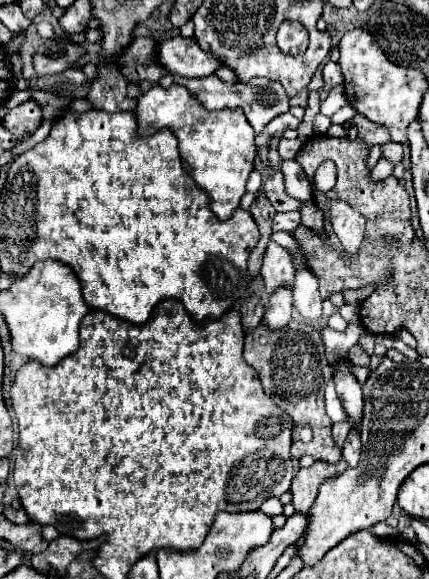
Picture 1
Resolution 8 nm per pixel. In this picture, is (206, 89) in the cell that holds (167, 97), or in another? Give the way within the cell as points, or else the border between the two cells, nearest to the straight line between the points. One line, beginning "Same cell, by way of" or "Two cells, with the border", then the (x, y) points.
Two cells, with the border (158, 83), (164, 88), (169, 88), (172, 84), (185, 86), (190, 90), (191, 95), (196, 95), (197, 101), (208, 110), (218, 111), (227, 108)

